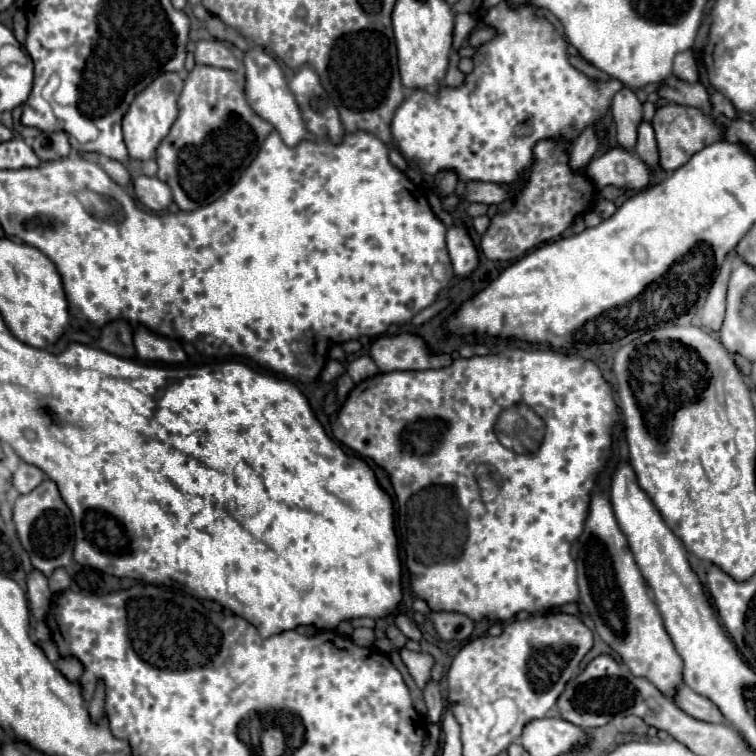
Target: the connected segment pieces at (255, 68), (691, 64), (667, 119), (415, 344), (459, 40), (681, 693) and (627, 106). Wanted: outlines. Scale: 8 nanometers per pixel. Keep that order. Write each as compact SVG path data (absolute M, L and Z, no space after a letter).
M254 47L244 57L244 69L246 69L246 99L250 107L268 123L274 125L274 129L280 133L282 141L288 147L296 147L300 141L314 141L310 131L306 129L306 123L300 115L300 109L296 105L296 99L292 91L288 89L288 83L284 79L284 73L280 71L278 63L260 47Z
M692 49L682 51L682 53L676 55L676 59L674 59L674 75L678 79L690 81L690 83L698 81L698 67L696 67L696 59L694 59Z
M708 87L708 95L710 95L710 113L704 113L698 107L686 107L686 105L676 105L676 103L668 103L664 107L658 107L652 119L652 127L656 133L656 143L658 143L658 165L662 171L674 171L678 167L682 167L682 163L686 163L690 159L690 155L698 153L702 147L722 141L724 139L724 127L720 123L716 123L718 115L724 115L728 119L736 119L736 107L732 105L730 99L726 99L718 89Z
M410 333L376 339L372 343L372 359L382 373L408 369L442 369L452 363L450 355L430 355L424 341Z
M459 14L456 16L452 42L452 49L454 51L458 51L462 47L464 40L475 25L476 22L470 14Z
M682 683L676 693L674 693L674 703L688 713L690 717L698 719L698 721L706 721L706 723L722 723L722 713L718 711L718 707L714 707L714 703L710 703L710 699L698 695L696 691L692 691L686 683Z
M622 87L612 99L612 115L618 129L618 143L626 149L634 149L636 127L642 121L642 103L630 87Z

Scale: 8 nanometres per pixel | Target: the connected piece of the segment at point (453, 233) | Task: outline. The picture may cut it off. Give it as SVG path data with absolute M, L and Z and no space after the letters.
M450 227L446 235L446 243L448 243L448 253L456 275L458 277L468 275L478 265L478 253L468 233L462 227Z

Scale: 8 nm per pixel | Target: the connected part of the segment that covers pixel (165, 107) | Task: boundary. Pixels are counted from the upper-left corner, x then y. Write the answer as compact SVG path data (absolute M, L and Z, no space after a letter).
M162 73L144 91L140 91L134 97L128 113L122 119L124 143L126 143L130 159L146 161L146 159L154 157L158 143L168 135L168 131L170 131L170 127L178 115L176 101L178 101L178 95L182 91L182 85L184 85L184 79L180 73Z

